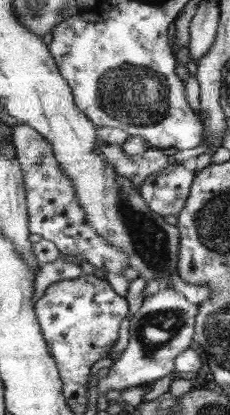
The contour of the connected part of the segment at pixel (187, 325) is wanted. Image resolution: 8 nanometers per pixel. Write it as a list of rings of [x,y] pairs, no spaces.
[[[172,287],[147,296],[140,310],[130,319],[128,346],[109,367],[107,376],[99,378],[98,395],[105,395],[113,389],[123,391],[131,386],[155,382],[174,371],[175,358],[193,345],[198,306]]]

